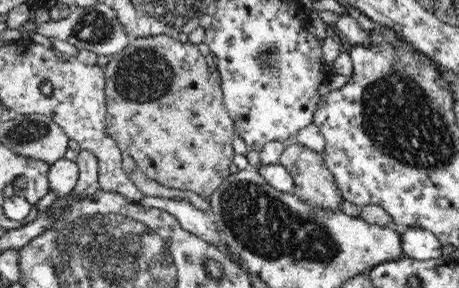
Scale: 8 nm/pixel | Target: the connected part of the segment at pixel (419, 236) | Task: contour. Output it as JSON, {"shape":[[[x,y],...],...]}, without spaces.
{"shape":[[[422,227],[399,228],[400,249],[404,256],[416,260],[432,260],[440,258],[442,244],[432,232]]]}

